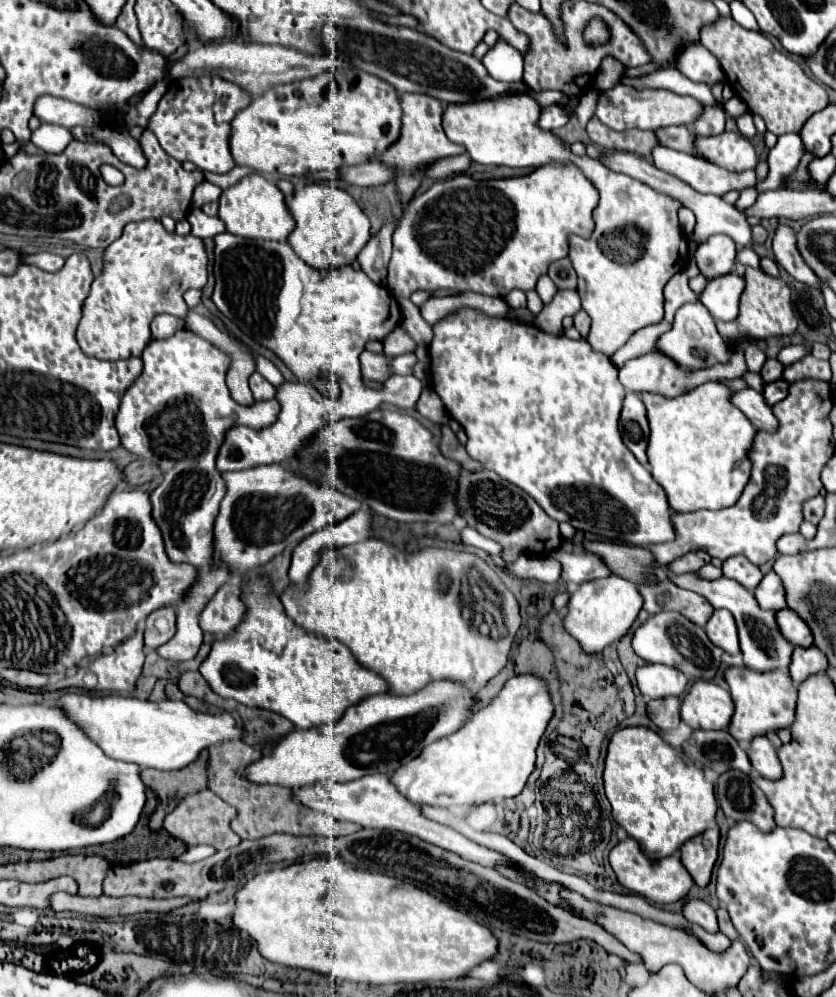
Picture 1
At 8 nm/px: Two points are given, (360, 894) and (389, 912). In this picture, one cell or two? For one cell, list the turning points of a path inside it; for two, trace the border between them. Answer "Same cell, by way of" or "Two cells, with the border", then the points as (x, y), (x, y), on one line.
Same cell, by way of (375, 901)

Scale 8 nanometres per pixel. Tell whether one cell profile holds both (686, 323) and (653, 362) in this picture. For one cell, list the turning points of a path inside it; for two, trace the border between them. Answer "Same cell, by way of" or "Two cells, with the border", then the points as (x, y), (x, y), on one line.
Two cells, with the border (654, 348), (674, 358), (680, 366), (692, 370), (707, 369), (716, 364), (727, 364), (732, 357), (733, 349)

